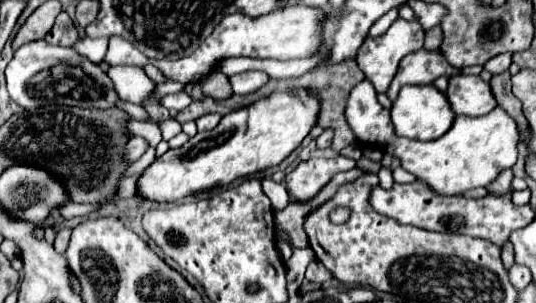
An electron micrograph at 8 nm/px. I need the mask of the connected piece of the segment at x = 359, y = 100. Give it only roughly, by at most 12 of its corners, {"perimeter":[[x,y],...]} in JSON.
{"perimeter":[[374,86],[350,92],[358,144],[398,158],[438,196],[488,186],[516,162],[500,106],[456,116],[434,142],[394,134]]}

